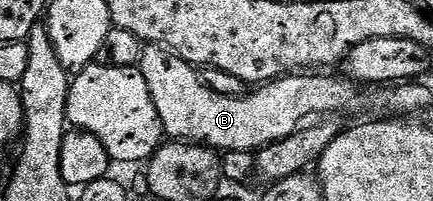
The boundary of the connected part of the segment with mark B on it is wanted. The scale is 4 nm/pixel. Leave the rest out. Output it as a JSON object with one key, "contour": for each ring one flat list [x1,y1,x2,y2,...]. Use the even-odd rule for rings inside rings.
{"contour":[[158,45,144,46,138,68,145,77,145,85,149,85,153,105,157,105,157,117,161,117,164,136,175,141,197,143,220,153,254,153,289,137,312,117,335,117,338,111,359,111,367,103,360,84,346,77,338,79,335,75,327,75,331,73,288,73,248,90,244,96,225,97,213,93,192,64]]}

